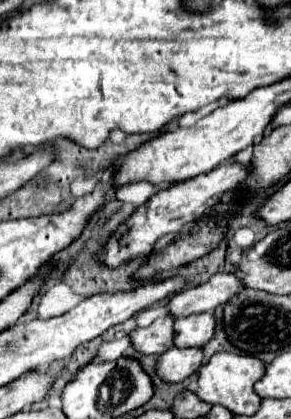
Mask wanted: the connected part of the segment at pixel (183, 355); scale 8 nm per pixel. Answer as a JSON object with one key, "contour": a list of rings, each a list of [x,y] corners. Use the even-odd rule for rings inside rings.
{"contour":[[[170,348],[158,356],[156,374],[168,384],[176,384],[186,380],[194,370],[198,370],[200,364],[202,364],[200,348]]]}

